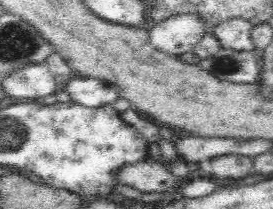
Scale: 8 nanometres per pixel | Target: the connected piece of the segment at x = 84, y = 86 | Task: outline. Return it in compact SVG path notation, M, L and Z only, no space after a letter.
M74 77L66 83L62 90L68 94L70 102L86 108L112 104L118 98L116 88L96 79Z

